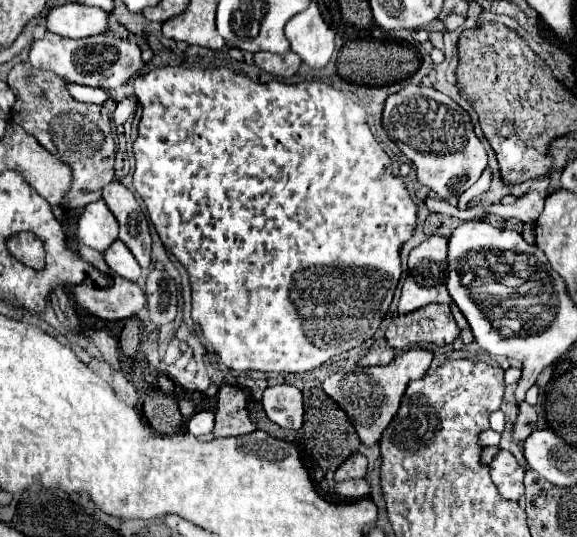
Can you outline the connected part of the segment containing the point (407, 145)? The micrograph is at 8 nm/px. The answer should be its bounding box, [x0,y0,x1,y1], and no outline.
[382,84,486,198]

